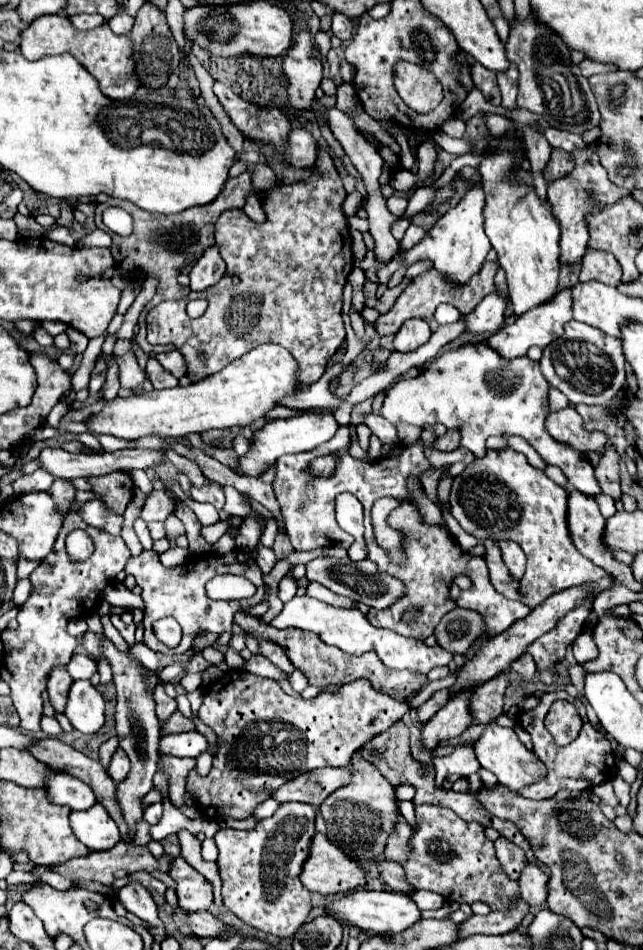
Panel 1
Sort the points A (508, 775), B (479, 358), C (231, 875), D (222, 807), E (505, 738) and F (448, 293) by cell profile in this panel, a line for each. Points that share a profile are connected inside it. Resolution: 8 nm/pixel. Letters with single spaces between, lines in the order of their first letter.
A E
B
C
D
F

